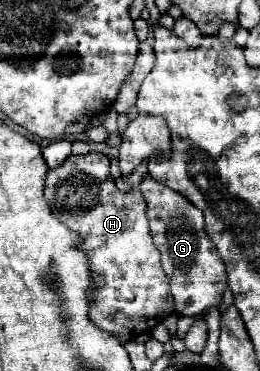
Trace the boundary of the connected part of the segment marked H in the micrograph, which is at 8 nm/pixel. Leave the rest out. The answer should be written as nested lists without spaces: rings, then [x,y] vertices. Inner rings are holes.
[[[88,152],[84,156],[70,156],[66,162],[62,162],[62,166],[48,170],[44,198],[50,204],[54,216],[84,238],[82,248],[90,256],[90,268],[94,276],[94,304],[90,308],[90,318],[100,330],[110,332],[118,338],[120,344],[124,344],[134,336],[152,330],[174,312],[174,298],[170,294],[168,276],[160,266],[160,250],[154,246],[148,228],[146,202],[138,190],[132,194],[122,194],[116,190],[114,178],[110,174],[110,158],[106,154]]]

